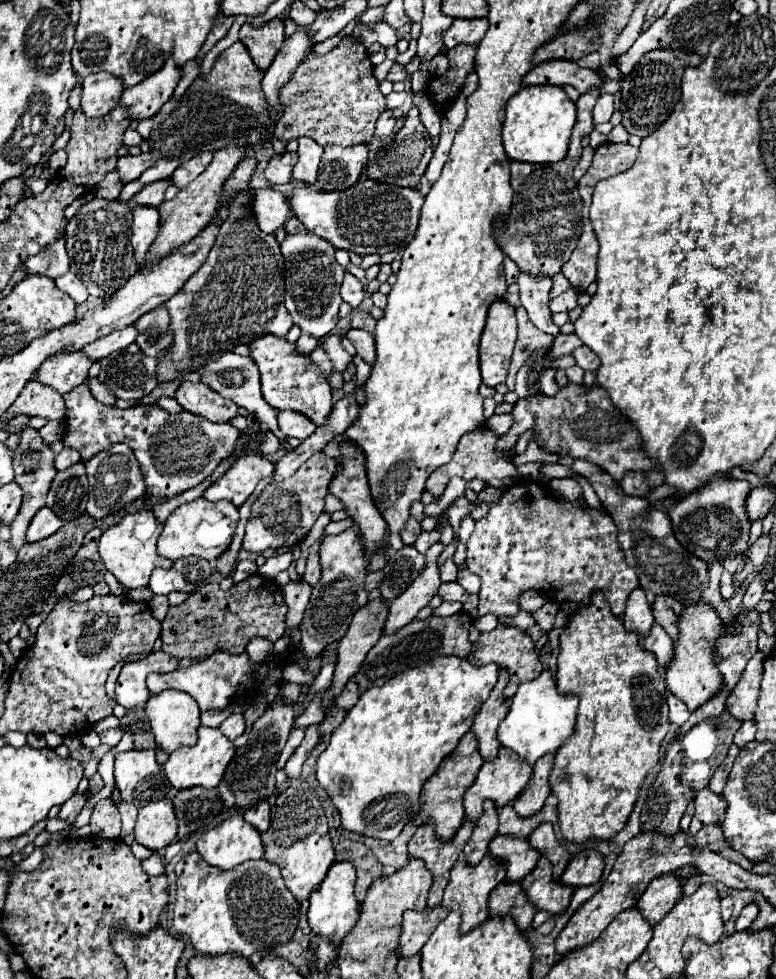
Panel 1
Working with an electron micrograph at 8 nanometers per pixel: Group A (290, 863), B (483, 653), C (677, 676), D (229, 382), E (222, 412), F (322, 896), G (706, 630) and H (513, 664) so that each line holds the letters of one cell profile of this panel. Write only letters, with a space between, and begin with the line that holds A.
A
B H
C G
D
E
F

